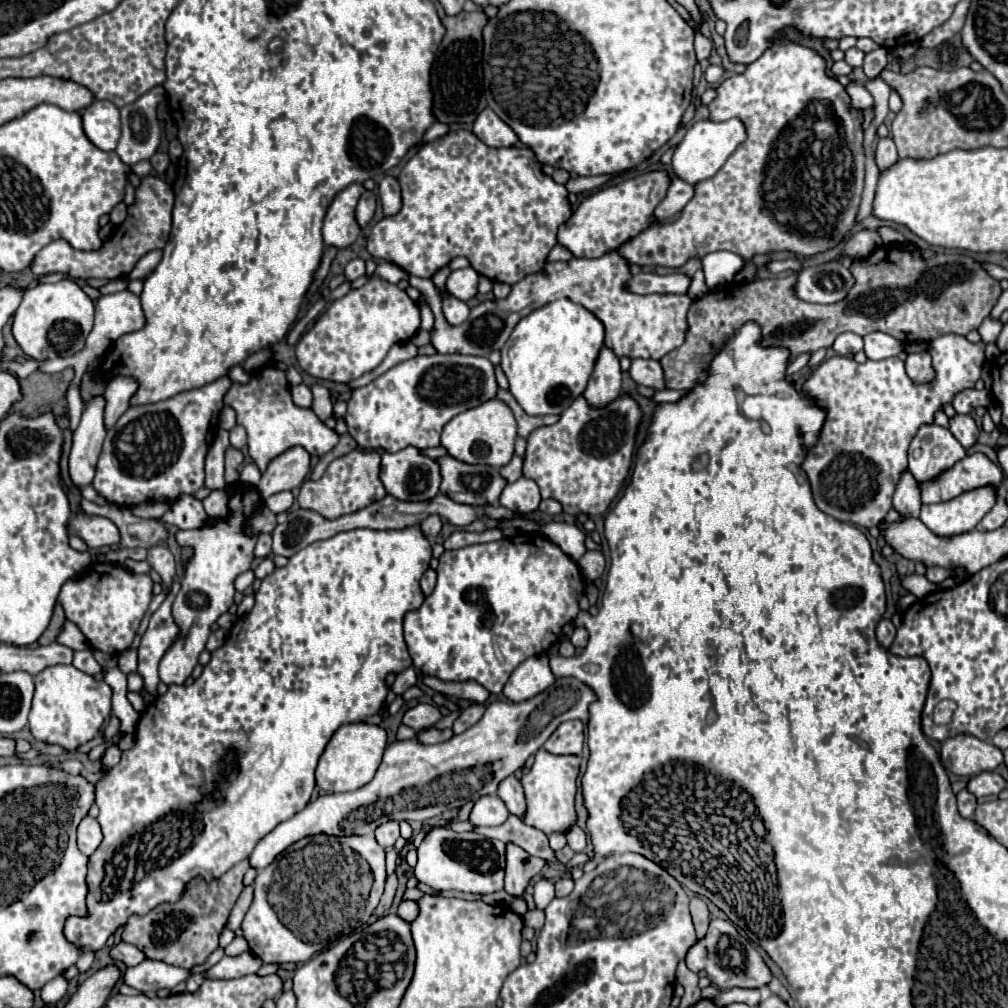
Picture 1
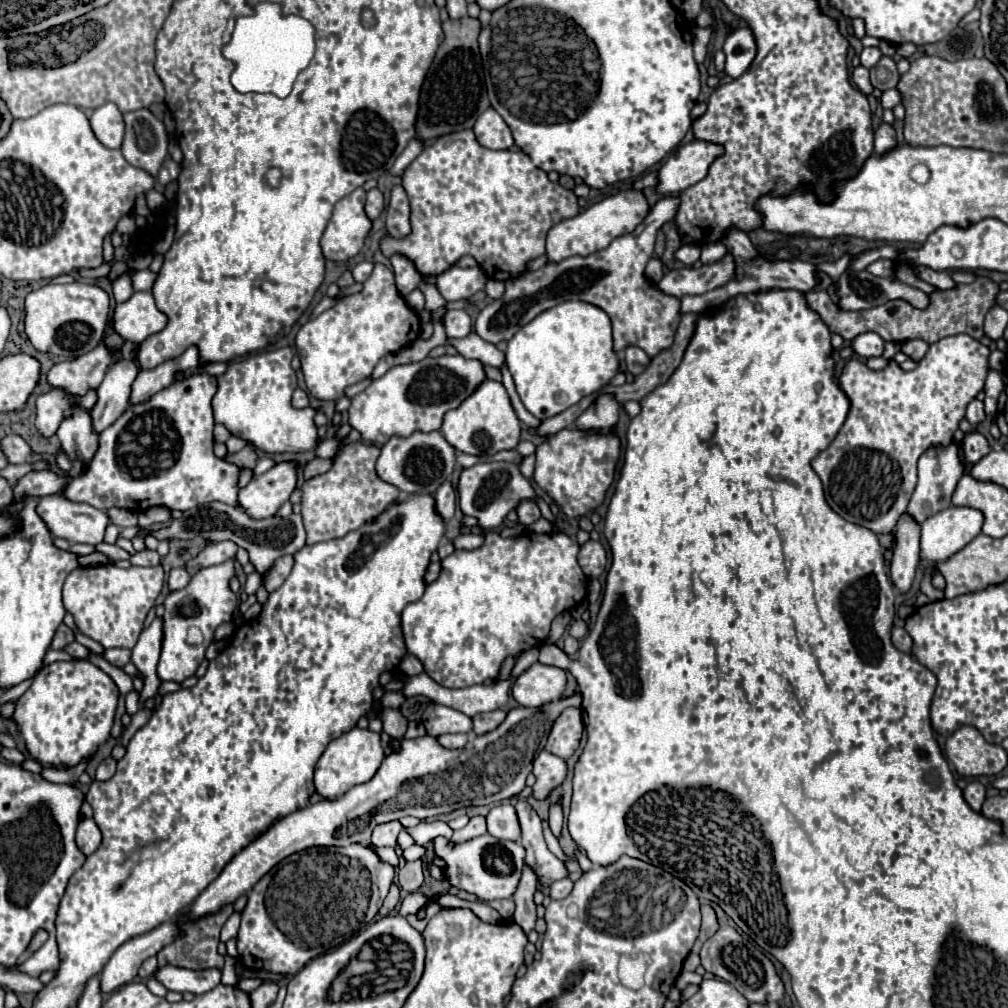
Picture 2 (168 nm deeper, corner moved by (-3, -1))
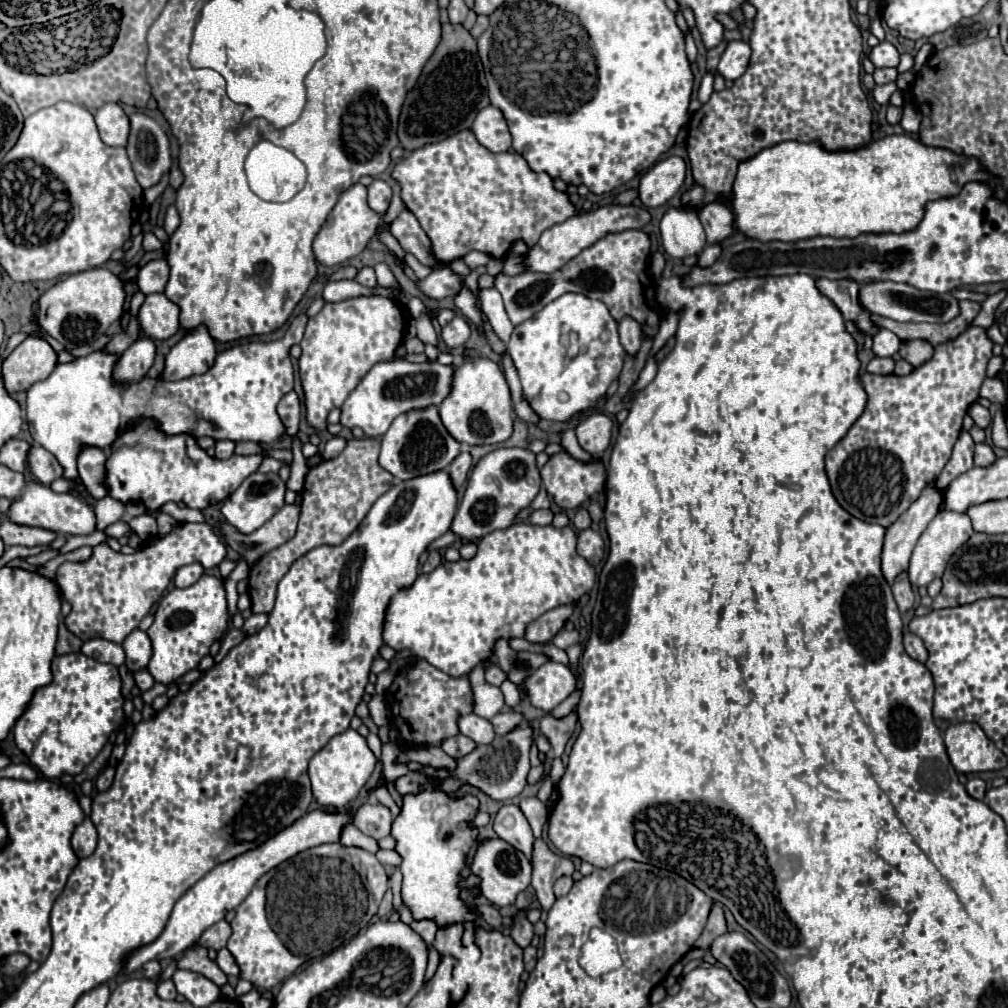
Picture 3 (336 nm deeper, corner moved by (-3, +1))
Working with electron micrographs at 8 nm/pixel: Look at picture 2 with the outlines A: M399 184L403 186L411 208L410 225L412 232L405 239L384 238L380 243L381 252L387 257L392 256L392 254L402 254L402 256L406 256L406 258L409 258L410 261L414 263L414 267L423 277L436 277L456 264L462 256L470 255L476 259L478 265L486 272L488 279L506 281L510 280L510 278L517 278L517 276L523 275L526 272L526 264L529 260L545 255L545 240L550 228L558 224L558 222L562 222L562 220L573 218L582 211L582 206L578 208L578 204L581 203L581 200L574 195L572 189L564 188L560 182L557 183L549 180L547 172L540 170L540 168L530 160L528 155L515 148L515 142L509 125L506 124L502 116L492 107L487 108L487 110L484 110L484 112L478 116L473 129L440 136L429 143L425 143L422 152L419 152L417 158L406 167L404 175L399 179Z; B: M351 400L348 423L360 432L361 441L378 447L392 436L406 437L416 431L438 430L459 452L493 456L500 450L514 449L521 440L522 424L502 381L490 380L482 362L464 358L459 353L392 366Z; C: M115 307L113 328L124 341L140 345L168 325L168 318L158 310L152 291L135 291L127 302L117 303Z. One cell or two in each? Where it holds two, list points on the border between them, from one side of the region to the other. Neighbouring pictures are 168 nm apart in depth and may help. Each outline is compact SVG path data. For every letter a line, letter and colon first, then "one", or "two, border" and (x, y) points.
A: two, border (473, 129), (475, 138), (485, 147), (491, 149), (514, 148)
B: two, border (486, 377), (473, 392), (442, 417), (441, 430)
C: one

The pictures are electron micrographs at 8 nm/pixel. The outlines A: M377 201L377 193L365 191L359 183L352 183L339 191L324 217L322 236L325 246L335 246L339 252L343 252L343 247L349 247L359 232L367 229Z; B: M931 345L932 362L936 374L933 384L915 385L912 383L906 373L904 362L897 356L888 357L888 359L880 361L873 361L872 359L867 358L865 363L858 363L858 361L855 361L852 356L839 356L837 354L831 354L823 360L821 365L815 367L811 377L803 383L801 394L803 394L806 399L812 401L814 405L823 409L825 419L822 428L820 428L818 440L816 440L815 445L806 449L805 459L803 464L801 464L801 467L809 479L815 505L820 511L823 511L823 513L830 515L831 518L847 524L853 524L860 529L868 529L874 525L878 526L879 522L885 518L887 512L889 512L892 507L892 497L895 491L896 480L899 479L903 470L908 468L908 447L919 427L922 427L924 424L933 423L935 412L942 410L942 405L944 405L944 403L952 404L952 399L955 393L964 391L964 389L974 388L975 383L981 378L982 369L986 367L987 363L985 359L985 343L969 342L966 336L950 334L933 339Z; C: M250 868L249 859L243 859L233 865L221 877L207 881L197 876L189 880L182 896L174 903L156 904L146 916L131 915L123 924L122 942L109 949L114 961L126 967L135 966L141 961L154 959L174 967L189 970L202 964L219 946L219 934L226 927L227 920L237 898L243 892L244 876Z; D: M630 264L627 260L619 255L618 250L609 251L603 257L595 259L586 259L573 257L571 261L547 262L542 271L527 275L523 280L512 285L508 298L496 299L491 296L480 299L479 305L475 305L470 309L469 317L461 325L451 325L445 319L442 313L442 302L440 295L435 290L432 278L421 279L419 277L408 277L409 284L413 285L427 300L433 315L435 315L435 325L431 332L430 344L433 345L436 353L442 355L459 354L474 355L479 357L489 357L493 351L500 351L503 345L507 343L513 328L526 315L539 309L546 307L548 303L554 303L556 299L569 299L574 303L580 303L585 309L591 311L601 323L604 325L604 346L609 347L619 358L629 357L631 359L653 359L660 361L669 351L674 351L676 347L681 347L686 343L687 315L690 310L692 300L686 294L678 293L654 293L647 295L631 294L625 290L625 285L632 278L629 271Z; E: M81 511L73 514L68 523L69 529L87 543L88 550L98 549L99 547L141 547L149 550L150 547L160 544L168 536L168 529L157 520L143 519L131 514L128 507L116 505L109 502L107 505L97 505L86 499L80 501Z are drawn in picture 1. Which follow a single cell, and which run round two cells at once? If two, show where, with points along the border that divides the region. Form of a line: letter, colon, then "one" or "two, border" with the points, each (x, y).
A: two, border (365, 191), (358, 199), (354, 208), (354, 218), (364, 229)
B: one
C: two, border (122, 942), (129, 942), (136, 946), (145, 957)
D: one
E: two, border (81, 511), (88, 516), (98, 515), (108, 518), (118, 528), (120, 534), (118, 546)

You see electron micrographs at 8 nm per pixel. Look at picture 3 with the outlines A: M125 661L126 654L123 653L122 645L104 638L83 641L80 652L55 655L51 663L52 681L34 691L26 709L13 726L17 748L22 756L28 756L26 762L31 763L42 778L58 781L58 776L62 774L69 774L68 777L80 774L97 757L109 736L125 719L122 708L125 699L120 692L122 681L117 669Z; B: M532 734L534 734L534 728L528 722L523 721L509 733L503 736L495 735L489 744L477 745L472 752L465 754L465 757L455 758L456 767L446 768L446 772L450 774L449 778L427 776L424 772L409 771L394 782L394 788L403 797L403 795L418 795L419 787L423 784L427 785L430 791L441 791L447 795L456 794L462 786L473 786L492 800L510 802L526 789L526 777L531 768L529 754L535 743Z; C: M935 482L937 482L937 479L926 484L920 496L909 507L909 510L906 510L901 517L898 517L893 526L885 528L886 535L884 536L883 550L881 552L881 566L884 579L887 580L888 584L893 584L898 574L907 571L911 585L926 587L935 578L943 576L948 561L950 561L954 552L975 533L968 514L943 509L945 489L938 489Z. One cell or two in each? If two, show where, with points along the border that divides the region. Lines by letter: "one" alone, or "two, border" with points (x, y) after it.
A: two, border (80, 652), (98, 660), (116, 667)
B: one
C: two, border (943, 509), (927, 524), (917, 538), (917, 542), (908, 560), (907, 570)

